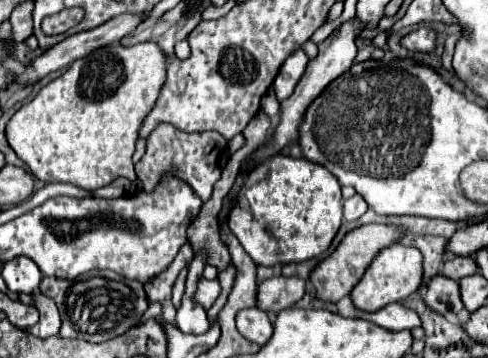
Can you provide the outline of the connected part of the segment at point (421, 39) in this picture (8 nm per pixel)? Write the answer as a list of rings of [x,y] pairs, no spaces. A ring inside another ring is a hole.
[[[419,27],[405,37],[401,37],[401,47],[409,51],[421,51],[421,53],[431,53],[435,49],[437,33],[431,27]]]

